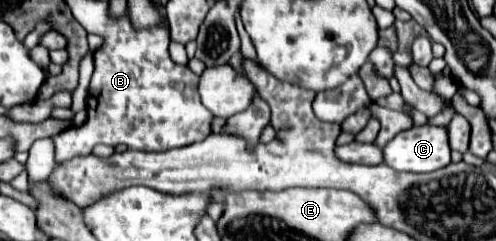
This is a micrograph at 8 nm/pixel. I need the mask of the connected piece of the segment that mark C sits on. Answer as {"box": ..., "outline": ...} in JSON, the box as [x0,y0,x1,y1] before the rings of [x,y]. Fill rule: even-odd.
{"box":[385,125,451,173],"outline":[[[421,125],[397,133],[385,147],[385,165],[395,171],[431,173],[451,163],[447,127]]]}

